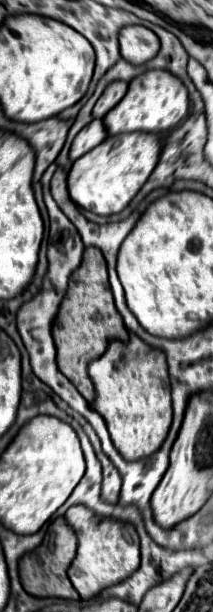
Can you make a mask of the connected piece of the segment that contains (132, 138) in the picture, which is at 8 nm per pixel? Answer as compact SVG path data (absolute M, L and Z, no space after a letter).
M124 133L108 137L90 153L74 161L68 173L68 193L72 201L82 209L104 217L124 211L156 169L160 151L160 139L154 133Z

